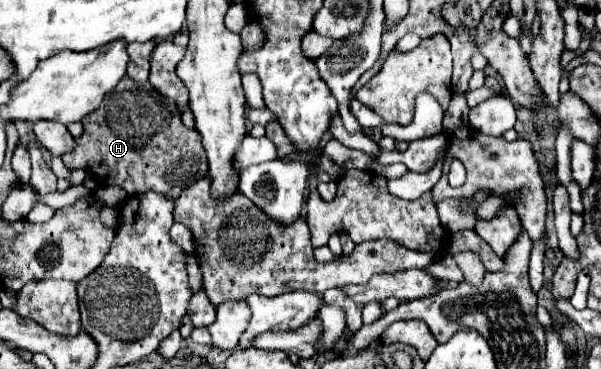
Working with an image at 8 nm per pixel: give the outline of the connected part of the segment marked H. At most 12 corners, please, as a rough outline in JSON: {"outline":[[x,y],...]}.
{"outline":[[130,76],[64,166],[176,200],[208,174],[176,102]]}

